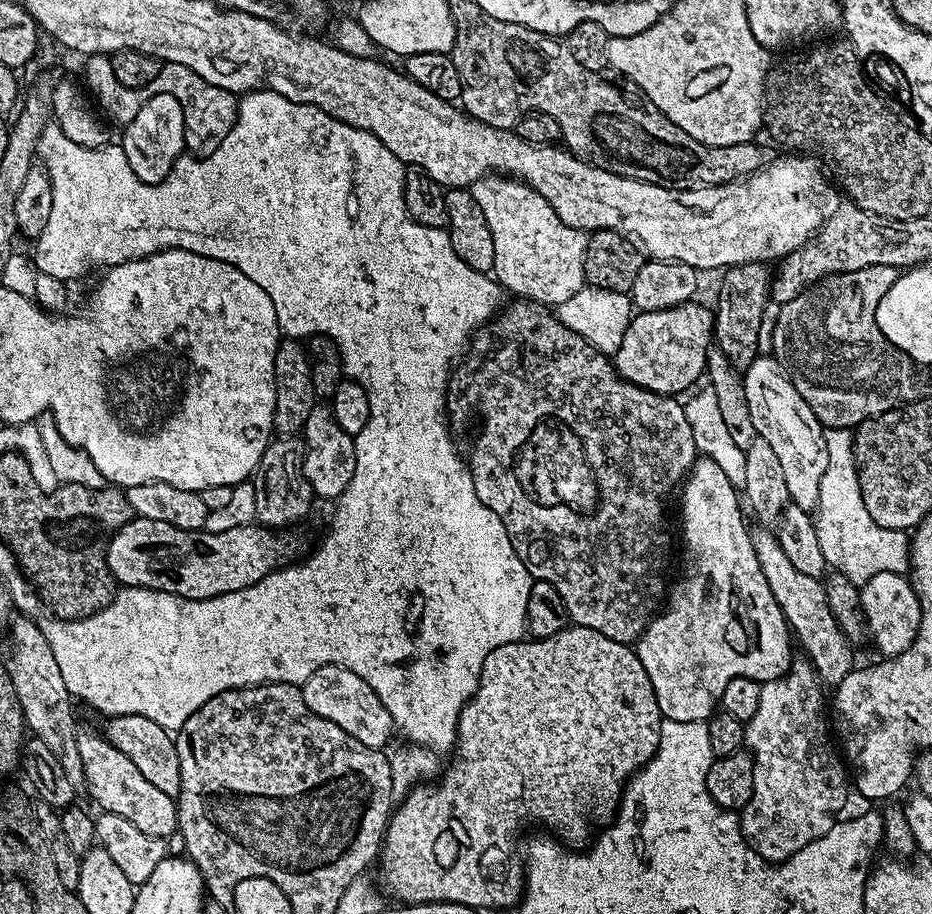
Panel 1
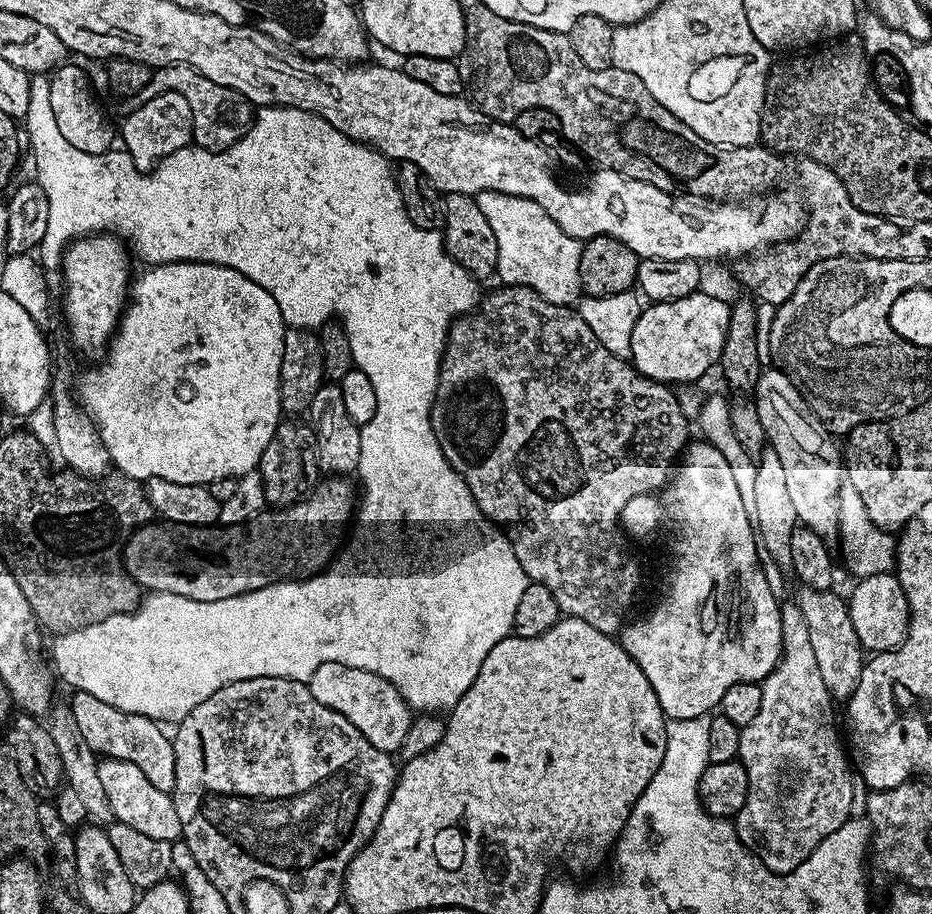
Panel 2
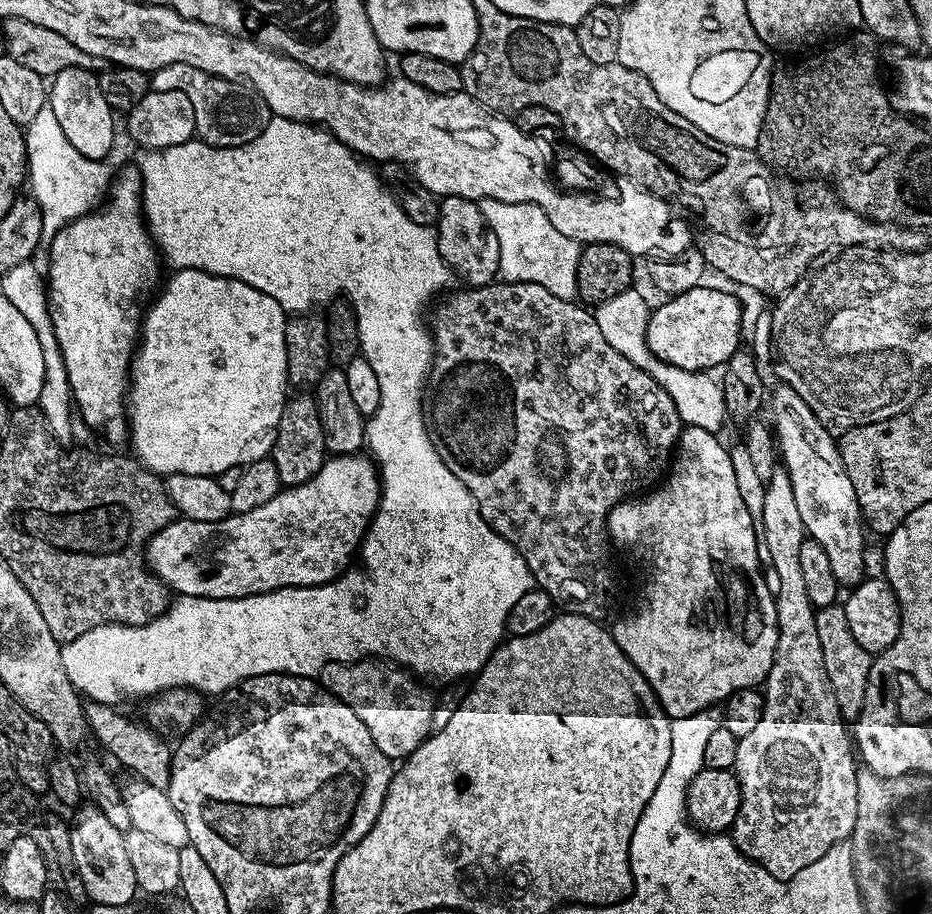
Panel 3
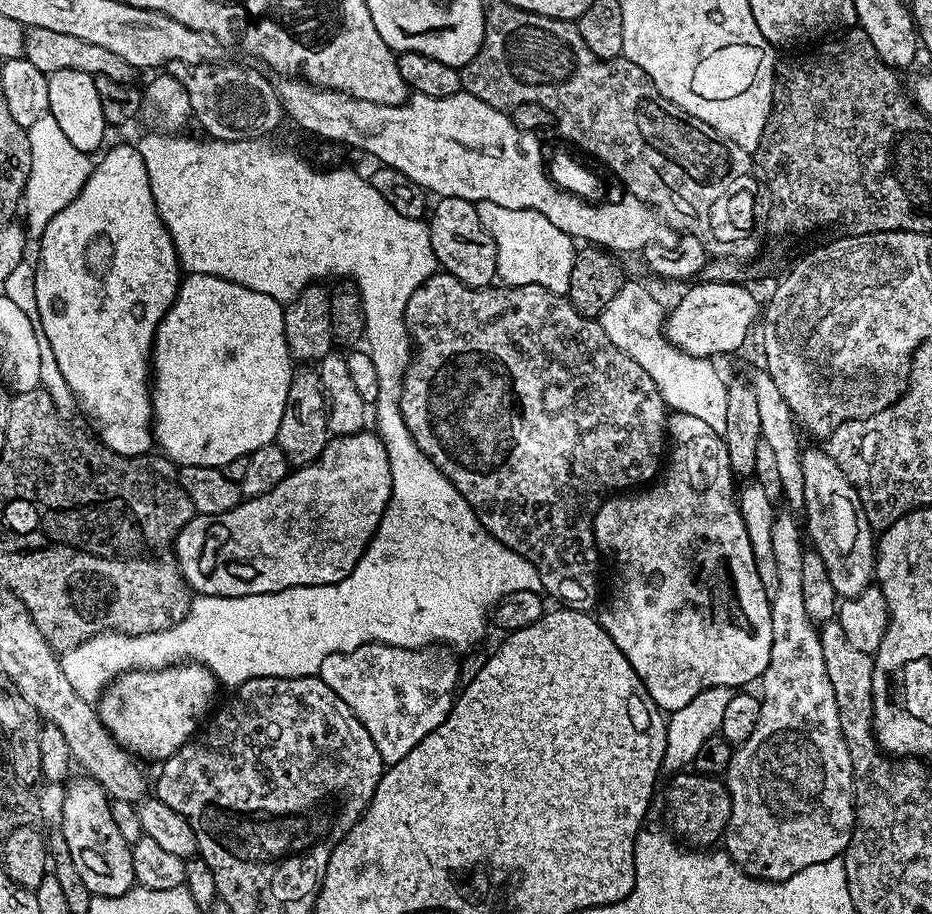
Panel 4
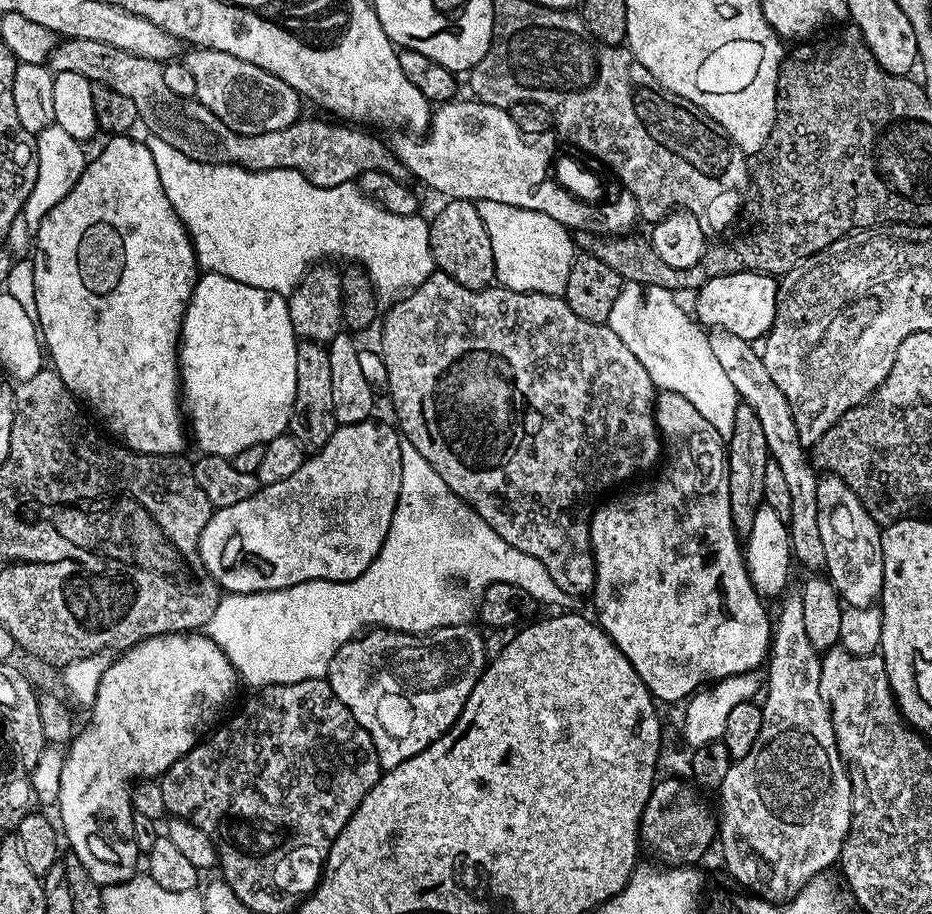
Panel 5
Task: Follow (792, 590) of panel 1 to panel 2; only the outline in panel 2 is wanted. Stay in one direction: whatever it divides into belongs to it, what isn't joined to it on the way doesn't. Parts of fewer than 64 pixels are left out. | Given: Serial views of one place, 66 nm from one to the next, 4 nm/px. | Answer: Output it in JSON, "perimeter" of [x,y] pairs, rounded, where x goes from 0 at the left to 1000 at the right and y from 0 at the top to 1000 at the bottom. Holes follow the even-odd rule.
{"perimeter":[[[859,642],[858,653],[853,653],[861,667],[861,676],[865,676],[865,686],[869,689],[869,704],[878,724],[878,733],[882,736],[882,746],[886,746],[886,755],[894,767],[906,768],[921,751],[921,742],[929,725],[928,710],[923,708],[921,694],[916,694],[916,681],[912,681],[912,667],[909,655],[900,652],[897,646],[877,646]]]}

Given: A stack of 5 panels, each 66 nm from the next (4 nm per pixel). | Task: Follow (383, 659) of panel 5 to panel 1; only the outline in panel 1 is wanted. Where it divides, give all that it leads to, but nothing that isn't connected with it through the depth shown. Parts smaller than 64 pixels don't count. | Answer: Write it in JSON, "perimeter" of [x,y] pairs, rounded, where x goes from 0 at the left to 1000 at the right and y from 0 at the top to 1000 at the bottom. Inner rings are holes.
{"perimeter":[[[362,726],[345,729],[337,733],[337,737],[333,737],[330,745],[324,749],[324,756],[328,764],[328,772],[333,772],[337,781],[367,794],[367,799],[384,807],[388,816],[411,819],[412,813],[420,807],[421,801],[423,805],[418,777],[414,777],[406,759],[401,759],[399,752],[388,742],[384,742],[380,733],[371,733]]]}

